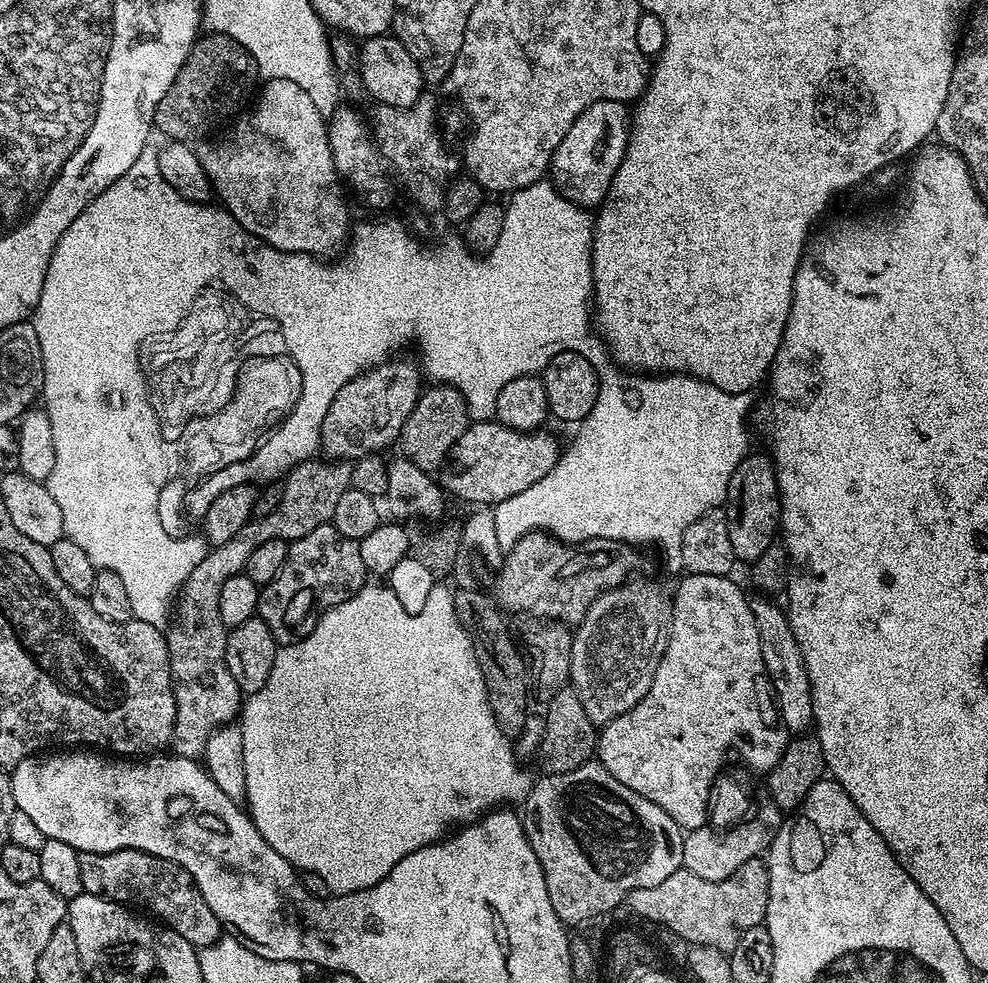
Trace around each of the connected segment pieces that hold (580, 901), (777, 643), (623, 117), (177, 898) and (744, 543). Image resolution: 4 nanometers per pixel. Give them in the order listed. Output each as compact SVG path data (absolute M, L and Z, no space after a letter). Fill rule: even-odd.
M598 762L541 777L533 783L522 805L524 833L542 866L550 906L554 906L554 914L558 914L564 925L583 926L595 915L621 907L630 890L658 886L658 882L670 878L670 874L681 871L684 832L680 825L662 810L662 806L650 802L650 798L642 798L642 794L634 794L630 786L622 786L622 782Z
M760 594L753 595L750 600L758 626L758 642L762 646L762 662L772 683L772 694L776 697L776 709L780 712L781 724L790 734L804 734L814 724L814 698L810 678L788 621L788 613L772 600L775 599L765 598Z
M599 100L578 118L574 118L574 126L558 142L558 150L554 150L550 183L570 202L579 208L599 209L608 198L614 174L618 166L622 166L622 158L628 149L628 133L630 131L630 108L622 100Z
M123 848L117 852L81 852L82 886L91 896L101 896L125 906L141 904L152 908L151 915L174 929L195 948L209 948L222 939L222 925L206 906L206 898L190 878L190 874L174 862L146 854L142 850Z
M753 451L751 454L744 457L742 462L738 462L738 470L734 470L734 478L730 478L730 486L728 487L728 499L726 501L726 519L728 522L728 529L730 530L730 546L734 550L737 561L751 562L762 558L762 553L766 550L766 546L770 546L777 539L778 529L780 527L780 497L776 491L776 466L771 455Z

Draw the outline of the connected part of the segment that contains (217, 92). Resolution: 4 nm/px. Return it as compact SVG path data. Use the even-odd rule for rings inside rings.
M201 35L182 70L178 70L178 78L174 78L162 102L158 102L155 127L159 131L161 128L169 141L199 142L211 133L208 132L211 128L218 127L224 119L235 117L249 103L248 91L257 87L256 80L254 58L240 43L229 36Z

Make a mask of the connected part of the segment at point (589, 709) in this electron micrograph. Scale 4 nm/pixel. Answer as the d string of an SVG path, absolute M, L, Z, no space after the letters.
M629 579L627 582L619 584L616 588L611 588L608 592L603 592L603 594L588 607L588 612L584 615L584 619L575 625L574 631L572 632L570 684L571 687L576 689L578 698L582 702L582 707L586 709L586 718L590 718L590 722L597 726L609 724L614 718L626 714L626 710L630 710L635 706L636 703L644 697L646 690L650 690L650 682L654 682L654 670L658 670L658 662L666 650L668 631L672 625L672 596L669 595L669 593L664 593L652 580L631 580L632 579Z

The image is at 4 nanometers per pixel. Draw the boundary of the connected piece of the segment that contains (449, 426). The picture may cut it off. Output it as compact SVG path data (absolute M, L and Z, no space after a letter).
M433 383L428 387L421 391L414 410L410 410L410 418L406 418L402 426L398 448L407 460L414 462L414 466L432 474L435 473L435 468L445 467L446 461L451 457L452 447L458 442L458 438L462 438L462 434L468 428L470 417L464 395L457 388L438 383Z

